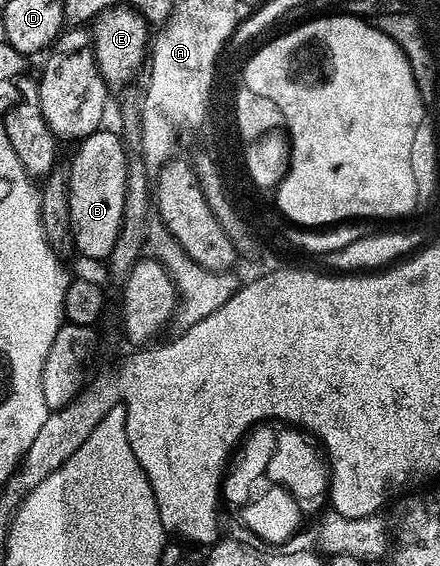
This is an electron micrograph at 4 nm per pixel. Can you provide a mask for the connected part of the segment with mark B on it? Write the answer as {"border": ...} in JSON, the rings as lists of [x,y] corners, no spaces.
{"border":[[[100,128],[95,134],[81,139],[77,143],[78,151],[74,154],[74,162],[70,167],[70,233],[72,246],[86,258],[109,259],[112,248],[116,244],[116,236],[122,227],[124,216],[124,196],[126,195],[126,167],[128,151],[119,135],[107,128]]]}

